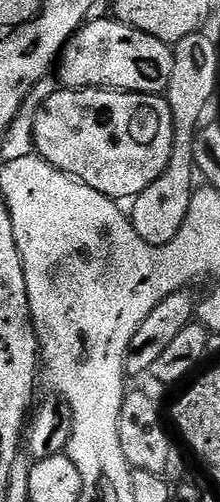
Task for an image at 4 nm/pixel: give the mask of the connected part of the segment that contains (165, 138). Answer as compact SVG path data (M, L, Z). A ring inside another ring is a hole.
M58 88L46 98L46 107L34 118L34 146L39 158L84 180L96 192L115 200L133 200L166 170L174 147L174 121L165 97L129 94L126 90L71 90Z

